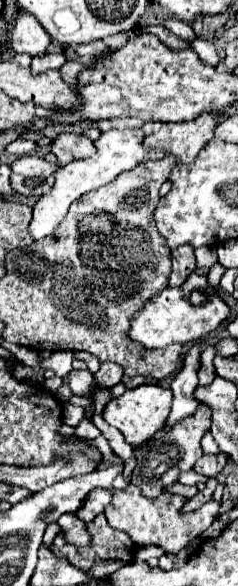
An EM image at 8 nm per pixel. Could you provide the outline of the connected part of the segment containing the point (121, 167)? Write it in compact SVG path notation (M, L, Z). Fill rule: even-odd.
M140 127L110 129L110 131L104 131L98 141L94 141L94 145L96 145L96 155L94 157L90 157L88 161L74 161L70 165L60 167L58 173L56 173L54 187L44 197L40 197L40 201L34 205L34 217L30 221L32 239L50 237L56 231L56 227L64 221L70 205L78 197L82 197L84 193L94 191L102 185L114 181L118 177L118 173L122 173L122 171L129 171L144 161L160 157L158 151L152 151L152 153L150 153L150 150L147 151L143 147L142 141L144 141L144 133L140 131Z

